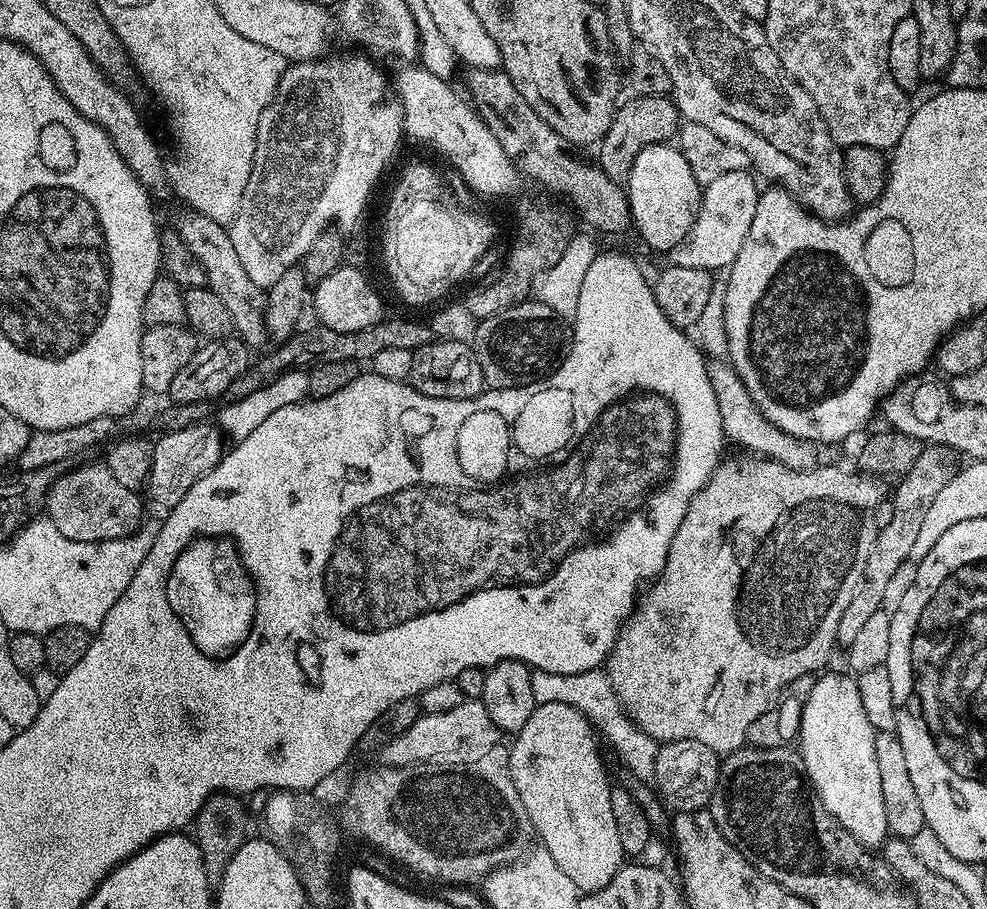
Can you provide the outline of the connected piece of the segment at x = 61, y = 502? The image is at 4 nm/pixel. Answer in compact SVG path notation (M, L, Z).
M89 462L78 470L62 474L53 482L48 491L46 516L61 534L71 540L117 540L132 535L145 519L145 501L142 496L140 501L140 496L137 489L122 486L122 482L110 474L107 463Z

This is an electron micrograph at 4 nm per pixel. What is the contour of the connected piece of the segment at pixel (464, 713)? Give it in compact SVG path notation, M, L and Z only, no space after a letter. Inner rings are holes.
M467 699L446 714L420 715L402 734L398 734L381 747L379 763L389 768L410 768L420 766L455 766L469 764L484 756L488 748L501 743L502 733L494 726L483 699Z

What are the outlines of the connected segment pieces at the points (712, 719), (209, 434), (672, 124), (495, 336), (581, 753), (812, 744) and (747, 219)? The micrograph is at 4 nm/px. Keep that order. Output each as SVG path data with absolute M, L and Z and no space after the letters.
M728 458L721 459L712 472L712 476L702 486L702 490L696 494L682 518L682 526L674 534L670 542L668 557L664 563L664 569L659 576L651 581L643 589L642 595L637 599L636 607L632 609L628 619L620 626L620 632L616 635L616 641L606 661L606 671L610 682L614 686L616 696L627 710L628 716L650 738L657 742L670 740L693 740L702 742L702 746L710 746L717 754L736 752L745 747L750 722L757 720L766 710L776 702L781 690L794 678L811 676L819 673L824 663L832 656L832 648L837 647L836 635L838 634L838 622L842 622L842 612L846 606L850 606L850 598L854 598L856 587L860 584L862 570L866 570L866 558L870 558L870 546L874 546L874 538L877 534L876 511L880 503L886 498L886 492L880 489L881 481L875 476L866 476L859 471L847 472L837 466L821 466L810 468L806 472L790 470L778 462L767 458L754 458L754 490L756 488L772 488L772 482L768 480L780 480L786 486L786 504L780 508L788 508L792 500L798 500L798 494L804 498L804 522L778 522L778 526L762 526L762 522L748 522L740 526L742 520L742 486L736 486L736 482L748 482L748 474L732 474L732 488L728 490Z
M197 422L187 424L182 430L164 432L161 440L155 441L152 450L152 465L146 485L147 499L161 504L164 510L171 510L182 498L186 498L186 490L198 482L206 473L220 461L220 457L226 451L225 437L219 427L208 422Z
M633 95L631 99L628 101L625 99L617 107L616 115L613 116L603 140L598 145L598 151L600 151L598 167L610 179L617 182L627 177L630 166L634 166L634 158L638 158L638 154L646 150L646 146L671 141L677 135L682 123L681 114L676 109L676 101L668 96Z
M516 302L509 306L505 312L499 312L490 318L479 321L479 323L475 325L477 327L476 337L471 337L470 343L476 353L476 357L478 358L478 366L482 366L485 385L487 385L488 388L519 388L521 384L533 384L536 380L543 380L544 377L568 355L570 347L570 332L567 327L564 329L564 324L566 324L565 317L554 314L554 310L550 310L550 306L546 306L539 302Z
M546 702L545 704L537 704L534 714L530 714L530 718L526 718L526 726L522 726L520 732L515 733L513 744L510 744L508 753L508 765L510 766L510 774L514 782L514 790L518 790L518 798L522 798L522 806L526 806L526 814L532 823L533 833L541 840L543 851L550 854L550 858L554 858L554 862L558 862L562 874L566 874L566 878L570 878L570 882L574 882L574 886L581 893L597 892L602 890L602 886L606 886L606 882L610 882L610 878L614 878L614 874L618 874L618 870L624 867L626 857L622 850L622 841L618 839L618 830L614 823L614 813L610 810L610 794L613 785L608 784L608 772L604 769L604 760L600 757L600 748L596 745L598 741L598 733L592 727L591 722L584 717L578 710L574 710L574 706L566 706L562 702Z
M840 672L823 676L817 679L814 690L810 690L810 698L806 698L800 723L798 751L808 771L808 780L820 796L826 811L859 844L883 845L884 841L889 839L890 833L886 822L886 802L882 802L882 777L878 774L878 757L874 754L874 738L877 731L870 726L870 718L866 718L866 709L862 706L855 679L851 675L843 676Z
M745 170L722 174L722 178L714 178L714 182L703 185L694 226L686 239L670 254L675 267L706 270L713 274L719 273L719 268L727 270L732 267L734 258L738 258L738 250L742 250L742 242L746 242L746 234L750 234L750 222L754 222L754 210L761 194L750 173Z

